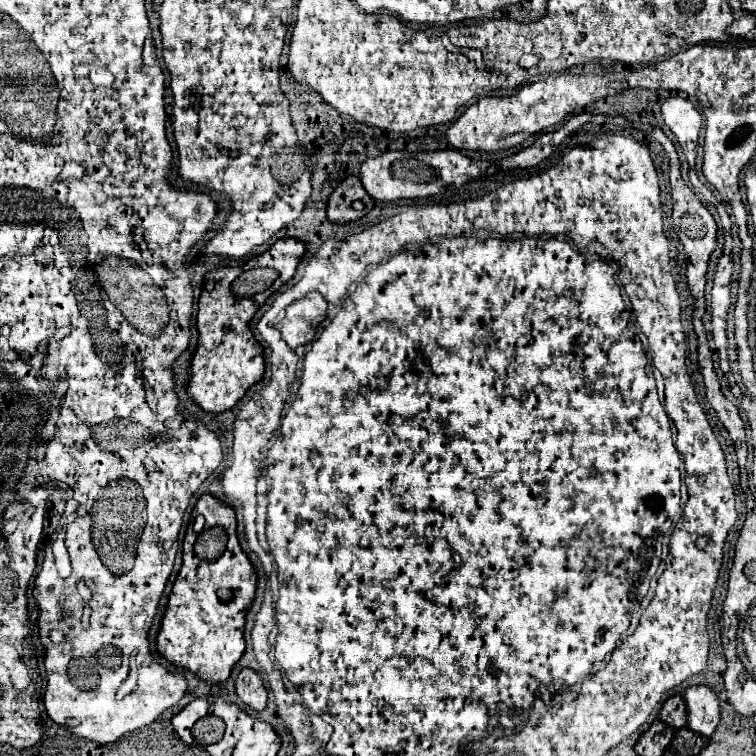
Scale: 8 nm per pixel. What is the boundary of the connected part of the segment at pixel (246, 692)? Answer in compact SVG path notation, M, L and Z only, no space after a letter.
M243 668L235 680L235 692L237 696L255 712L263 712L267 706L267 690L263 686L263 680L255 670Z

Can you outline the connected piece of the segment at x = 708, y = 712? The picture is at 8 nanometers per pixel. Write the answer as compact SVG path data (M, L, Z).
M689 686L683 700L687 706L687 726L701 736L711 736L719 724L719 702L715 692L707 686Z

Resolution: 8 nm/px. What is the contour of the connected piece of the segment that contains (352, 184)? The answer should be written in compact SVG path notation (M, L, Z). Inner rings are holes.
M347 176L329 196L329 202L327 202L327 218L331 222L351 222L351 220L357 220L363 216L363 212L357 212L353 208L353 202L355 200L361 200L365 204L365 210L371 210L373 208L373 200L365 194L363 186L361 186L361 180L357 176Z

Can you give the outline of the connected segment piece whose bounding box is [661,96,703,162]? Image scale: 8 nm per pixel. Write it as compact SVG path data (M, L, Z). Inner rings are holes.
M671 96L661 106L663 122L669 126L669 130L675 134L683 154L687 156L687 162L695 162L697 154L697 138L701 130L701 114L693 108L693 104L687 98Z

